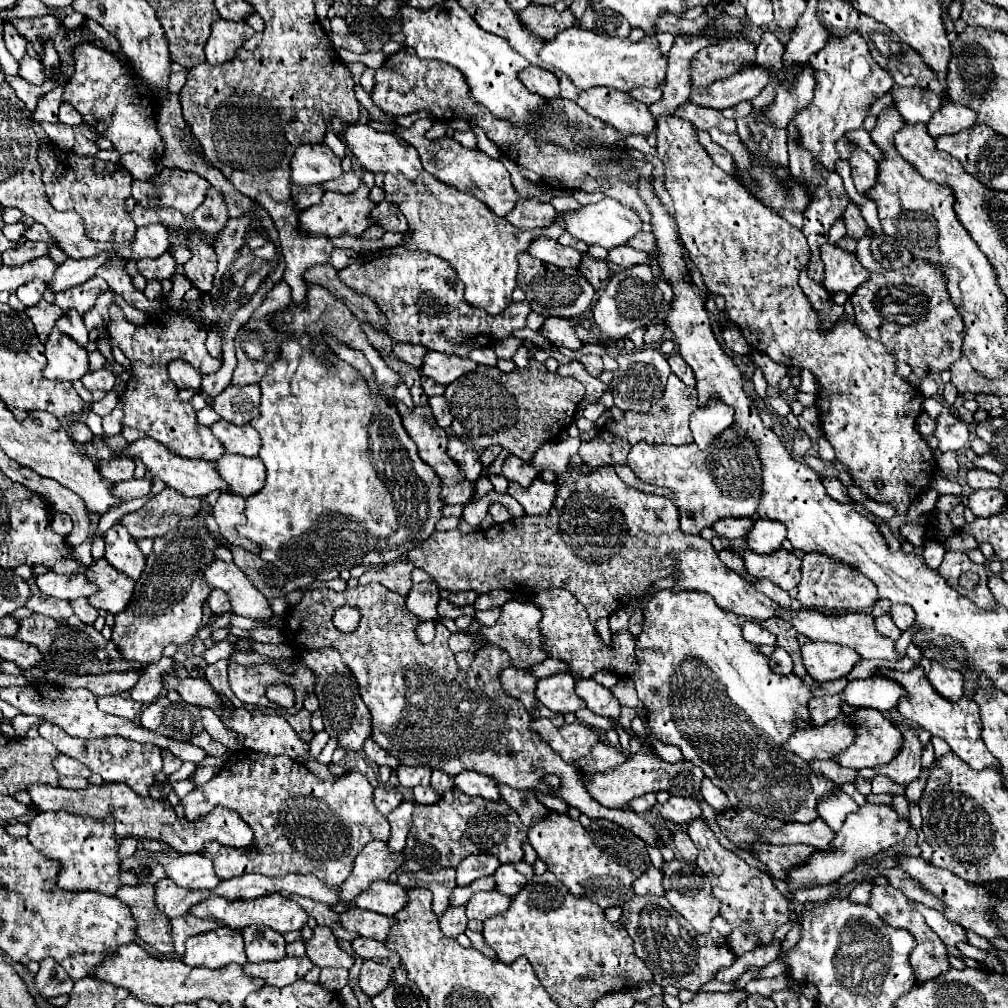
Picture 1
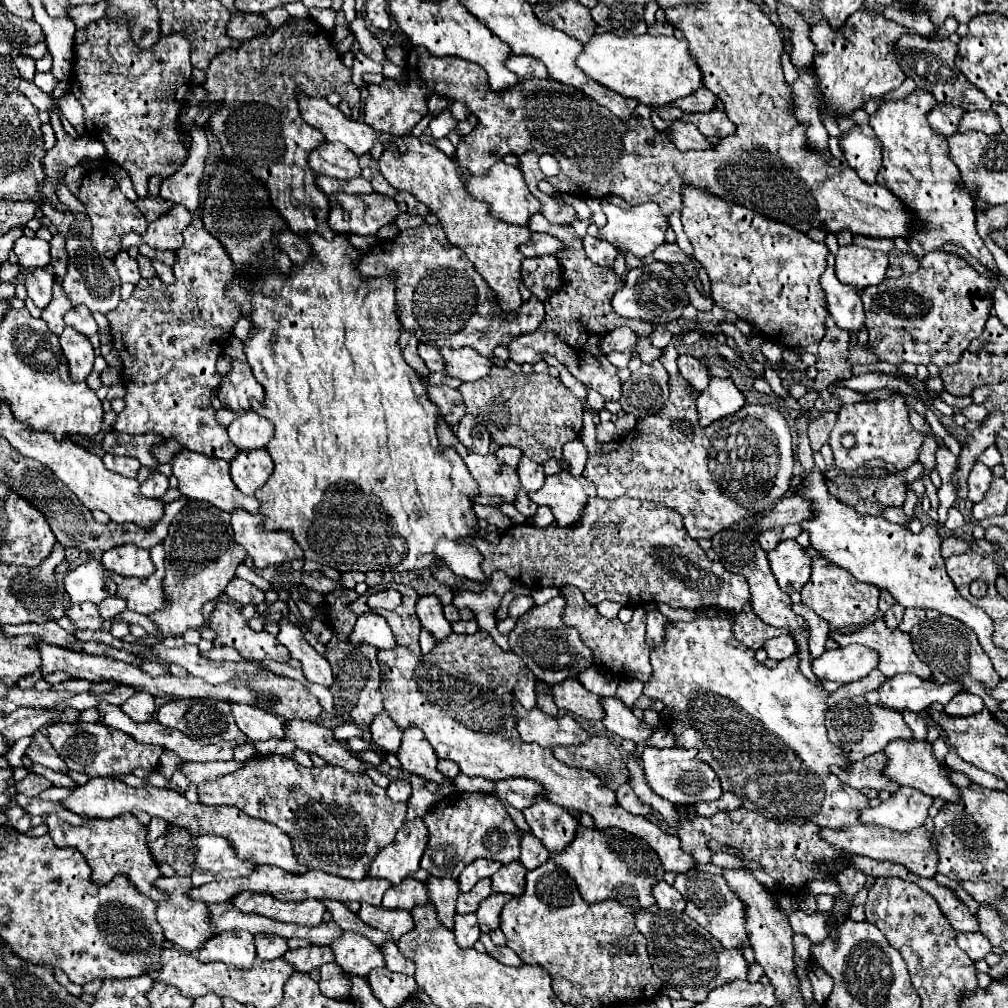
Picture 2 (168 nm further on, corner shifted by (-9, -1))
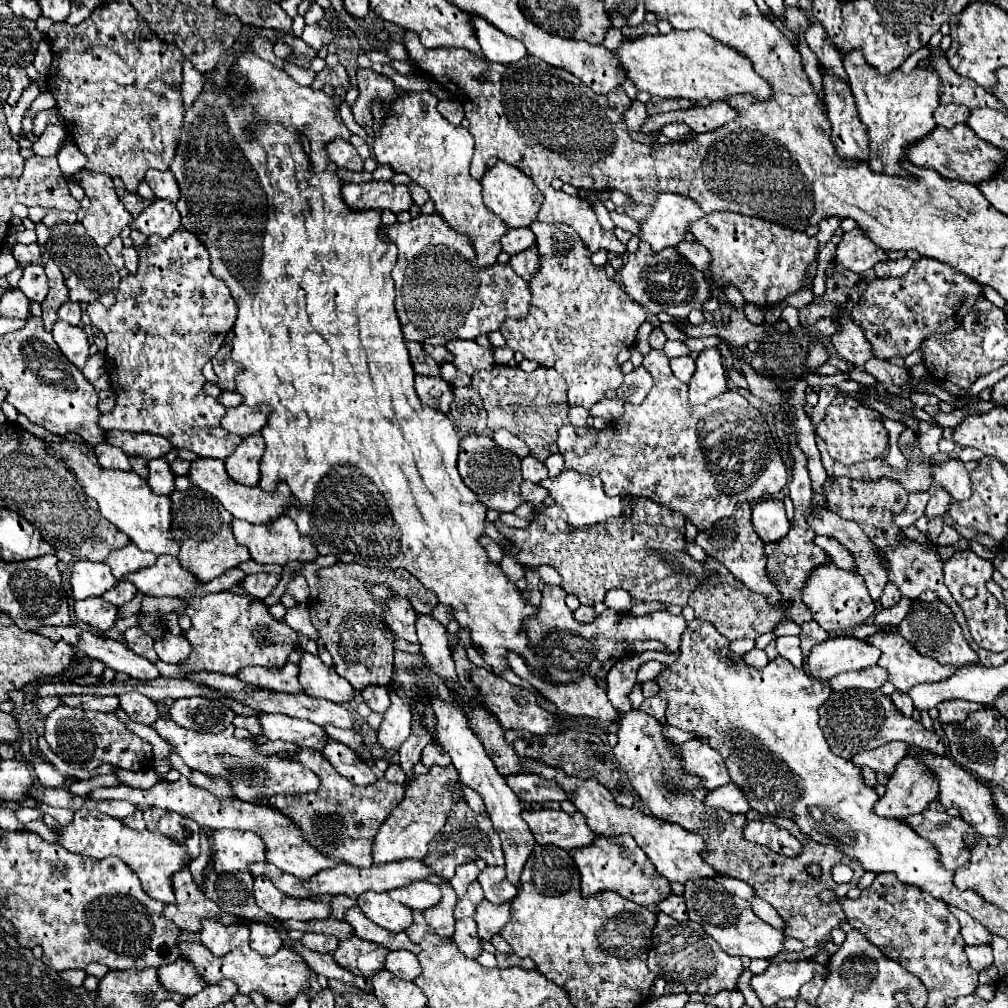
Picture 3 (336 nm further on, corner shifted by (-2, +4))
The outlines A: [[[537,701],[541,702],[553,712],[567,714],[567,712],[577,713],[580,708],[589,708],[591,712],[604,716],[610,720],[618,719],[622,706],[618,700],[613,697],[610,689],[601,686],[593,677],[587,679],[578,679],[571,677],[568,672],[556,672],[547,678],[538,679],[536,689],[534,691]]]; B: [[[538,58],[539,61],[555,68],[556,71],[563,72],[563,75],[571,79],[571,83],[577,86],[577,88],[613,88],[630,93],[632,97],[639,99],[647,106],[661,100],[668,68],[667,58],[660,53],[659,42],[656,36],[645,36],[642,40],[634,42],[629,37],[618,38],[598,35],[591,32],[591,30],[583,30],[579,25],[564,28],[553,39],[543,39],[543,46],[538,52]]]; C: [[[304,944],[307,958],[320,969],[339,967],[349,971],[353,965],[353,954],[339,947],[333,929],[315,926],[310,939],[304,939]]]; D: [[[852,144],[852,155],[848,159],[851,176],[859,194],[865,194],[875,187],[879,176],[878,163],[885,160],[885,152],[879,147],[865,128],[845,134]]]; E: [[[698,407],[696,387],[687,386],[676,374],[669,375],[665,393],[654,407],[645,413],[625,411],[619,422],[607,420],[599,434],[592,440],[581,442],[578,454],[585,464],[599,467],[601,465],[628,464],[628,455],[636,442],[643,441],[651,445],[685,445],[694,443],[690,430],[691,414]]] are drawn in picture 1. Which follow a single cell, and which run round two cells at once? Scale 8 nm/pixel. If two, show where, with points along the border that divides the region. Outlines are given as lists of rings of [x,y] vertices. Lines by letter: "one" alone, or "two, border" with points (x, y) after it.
A: two, border (577, 678), (574, 681), (574, 691), (586, 706)
B: two, border (662, 87), (641, 86), (629, 92)
C: one
D: two, border (852, 147), (856, 146), (866, 151), (878, 162)
E: one

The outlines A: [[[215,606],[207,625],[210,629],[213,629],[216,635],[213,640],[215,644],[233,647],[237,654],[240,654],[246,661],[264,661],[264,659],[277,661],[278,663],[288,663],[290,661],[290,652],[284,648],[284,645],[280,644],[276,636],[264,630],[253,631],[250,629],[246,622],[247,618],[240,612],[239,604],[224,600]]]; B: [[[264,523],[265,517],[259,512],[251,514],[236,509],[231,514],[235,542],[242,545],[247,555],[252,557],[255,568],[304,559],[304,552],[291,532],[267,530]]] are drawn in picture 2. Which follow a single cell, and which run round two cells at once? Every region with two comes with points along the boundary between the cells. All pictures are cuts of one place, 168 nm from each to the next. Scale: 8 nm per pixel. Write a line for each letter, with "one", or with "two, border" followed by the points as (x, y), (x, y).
A: one
B: one

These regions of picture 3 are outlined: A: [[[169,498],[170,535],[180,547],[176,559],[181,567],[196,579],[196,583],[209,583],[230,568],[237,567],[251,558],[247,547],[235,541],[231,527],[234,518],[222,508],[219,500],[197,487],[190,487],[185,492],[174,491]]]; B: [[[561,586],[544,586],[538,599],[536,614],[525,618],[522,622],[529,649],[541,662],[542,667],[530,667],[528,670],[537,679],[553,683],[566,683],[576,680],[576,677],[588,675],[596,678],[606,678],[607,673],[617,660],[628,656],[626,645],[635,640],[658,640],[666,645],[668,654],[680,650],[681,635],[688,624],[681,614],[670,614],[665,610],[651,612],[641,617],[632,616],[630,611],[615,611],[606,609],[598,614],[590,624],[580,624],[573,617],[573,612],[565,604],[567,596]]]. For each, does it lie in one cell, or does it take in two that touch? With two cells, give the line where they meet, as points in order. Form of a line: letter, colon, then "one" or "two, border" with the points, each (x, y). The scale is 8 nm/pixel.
A: one
B: one

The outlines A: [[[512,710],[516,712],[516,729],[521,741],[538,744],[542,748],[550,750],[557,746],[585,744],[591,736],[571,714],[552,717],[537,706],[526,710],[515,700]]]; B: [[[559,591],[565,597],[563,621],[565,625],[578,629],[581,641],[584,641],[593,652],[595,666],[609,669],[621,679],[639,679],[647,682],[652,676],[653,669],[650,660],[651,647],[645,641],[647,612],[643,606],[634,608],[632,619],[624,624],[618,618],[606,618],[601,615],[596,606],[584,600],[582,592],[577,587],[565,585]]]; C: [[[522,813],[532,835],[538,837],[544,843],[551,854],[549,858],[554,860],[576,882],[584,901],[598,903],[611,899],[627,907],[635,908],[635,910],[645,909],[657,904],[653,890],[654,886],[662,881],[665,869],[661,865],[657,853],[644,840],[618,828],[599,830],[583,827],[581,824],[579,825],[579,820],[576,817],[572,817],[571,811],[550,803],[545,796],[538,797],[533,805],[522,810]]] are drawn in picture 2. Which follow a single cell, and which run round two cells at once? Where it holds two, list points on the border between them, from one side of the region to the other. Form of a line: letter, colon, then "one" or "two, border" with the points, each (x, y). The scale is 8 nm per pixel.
A: one
B: one
C: two, border (579, 825), (574, 838), (564, 848), (558, 852), (550, 853)

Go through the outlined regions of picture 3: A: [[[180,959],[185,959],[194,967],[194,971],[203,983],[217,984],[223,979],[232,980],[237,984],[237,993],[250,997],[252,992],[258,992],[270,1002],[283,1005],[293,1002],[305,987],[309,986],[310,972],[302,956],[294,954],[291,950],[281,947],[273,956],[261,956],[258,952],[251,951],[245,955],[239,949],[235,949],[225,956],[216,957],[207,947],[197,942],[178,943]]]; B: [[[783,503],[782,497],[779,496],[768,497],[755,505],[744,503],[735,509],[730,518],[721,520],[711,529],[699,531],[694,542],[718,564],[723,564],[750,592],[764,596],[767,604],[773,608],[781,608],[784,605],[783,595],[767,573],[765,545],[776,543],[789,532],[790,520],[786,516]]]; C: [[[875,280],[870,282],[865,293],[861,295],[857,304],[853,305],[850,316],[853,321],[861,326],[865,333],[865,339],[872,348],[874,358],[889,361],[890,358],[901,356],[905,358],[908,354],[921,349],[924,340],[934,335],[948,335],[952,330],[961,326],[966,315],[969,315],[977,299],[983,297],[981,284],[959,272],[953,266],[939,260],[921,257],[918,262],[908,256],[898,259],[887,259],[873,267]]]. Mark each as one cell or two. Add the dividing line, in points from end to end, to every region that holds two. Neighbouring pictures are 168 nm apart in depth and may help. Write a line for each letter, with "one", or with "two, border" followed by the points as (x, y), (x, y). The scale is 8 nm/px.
A: one
B: two, border (752, 505), (751, 522), (753, 530), (765, 544)
C: two, border (913, 262), (907, 271), (899, 276), (876, 277)

